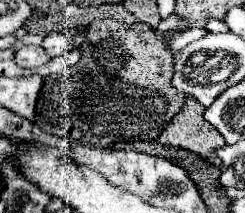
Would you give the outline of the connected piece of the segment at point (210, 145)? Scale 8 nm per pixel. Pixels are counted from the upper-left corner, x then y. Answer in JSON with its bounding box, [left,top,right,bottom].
[158,98,226,166]

